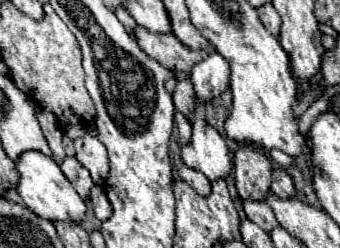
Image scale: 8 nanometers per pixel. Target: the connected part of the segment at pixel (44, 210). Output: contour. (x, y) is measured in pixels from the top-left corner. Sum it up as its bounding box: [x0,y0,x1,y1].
[17,150,85,222]

